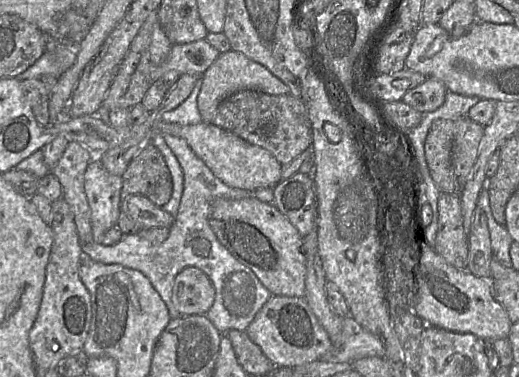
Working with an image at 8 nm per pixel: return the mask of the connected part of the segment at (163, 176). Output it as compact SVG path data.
M148 143L130 160L121 178L122 187L120 193L119 216L115 226L117 226L123 234L137 233L137 226L128 216L128 196L143 195L153 204L161 208L171 198L173 190L172 177L161 152L153 144Z

